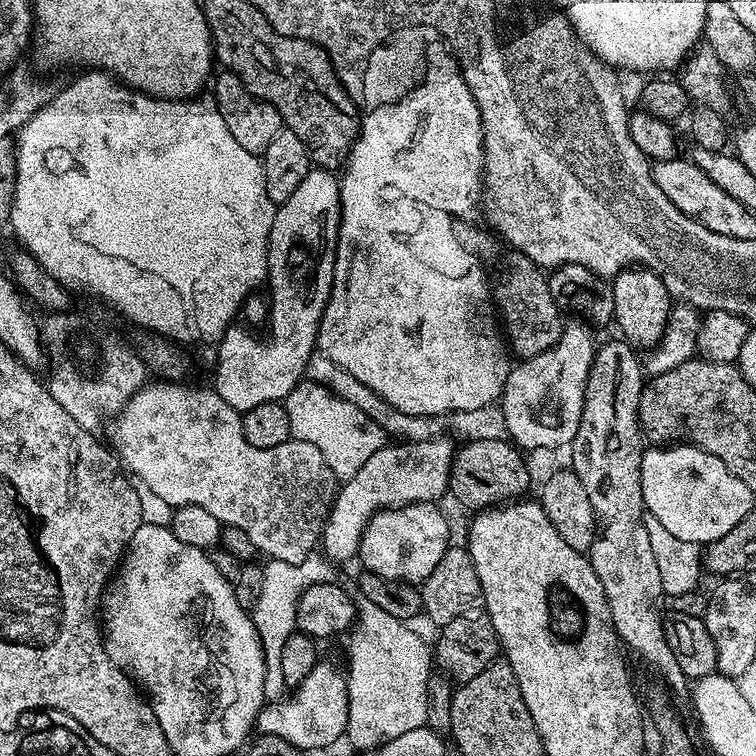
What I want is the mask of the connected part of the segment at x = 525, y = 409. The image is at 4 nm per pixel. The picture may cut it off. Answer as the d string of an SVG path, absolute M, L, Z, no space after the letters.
M568 322L554 347L537 356L521 359L520 365L509 371L498 407L504 415L507 439L517 449L571 445L574 434L578 434L588 371L597 347L597 341L592 341L592 332L586 325Z

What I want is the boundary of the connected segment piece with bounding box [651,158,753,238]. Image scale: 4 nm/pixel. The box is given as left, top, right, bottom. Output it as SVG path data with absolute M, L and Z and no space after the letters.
M677 158L674 160L661 160L651 165L652 176L656 184L670 198L680 212L686 213L700 224L705 224L712 232L726 234L727 236L751 237L752 220L749 209L739 204L732 195L722 186L715 184L706 174L689 159Z

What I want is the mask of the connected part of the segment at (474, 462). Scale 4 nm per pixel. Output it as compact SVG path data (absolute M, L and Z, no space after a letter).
M469 440L461 443L455 449L448 475L450 496L471 510L519 501L523 497L520 495L531 486L532 476L523 458L516 455L520 455L517 449L504 440Z

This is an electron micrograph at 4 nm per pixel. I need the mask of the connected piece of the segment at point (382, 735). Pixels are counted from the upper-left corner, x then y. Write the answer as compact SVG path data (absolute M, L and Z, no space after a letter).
M357 593L353 600L356 604L357 620L353 625L350 638L350 648L348 650L348 668L346 667L347 680L347 696L348 696L348 708L347 708L347 730L345 732L346 740L356 748L364 748L375 750L380 748L388 741L392 741L394 738L398 738L401 734L406 734L407 731L416 730L418 728L425 727L428 721L428 688L432 678L432 672L430 672L430 666L432 667L432 652L420 642L415 632L408 628L410 627L405 621L398 618L394 618L392 614L389 614L382 607L377 606L374 602L370 601L364 595Z

